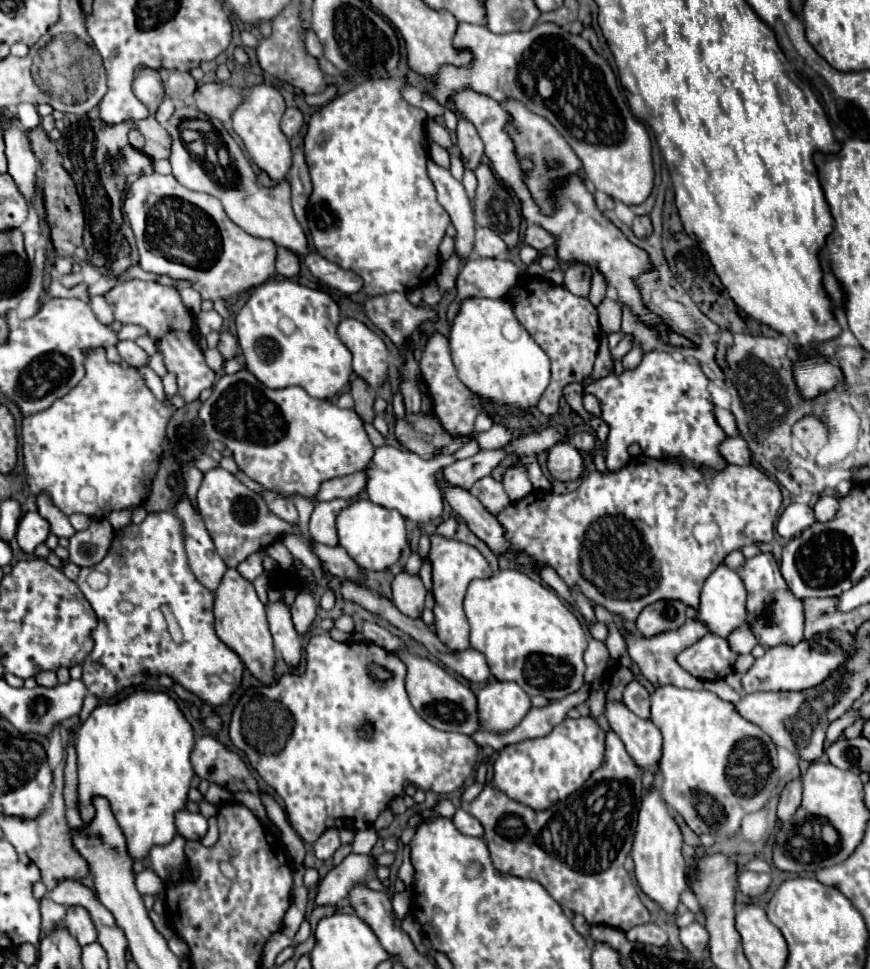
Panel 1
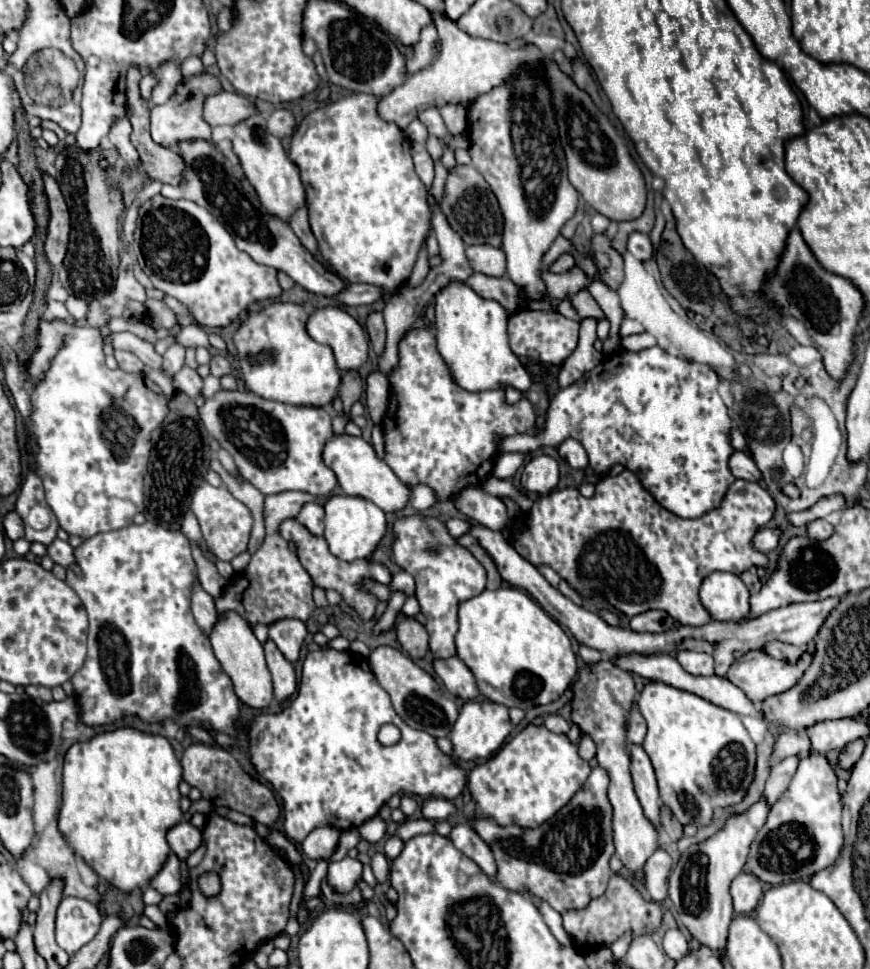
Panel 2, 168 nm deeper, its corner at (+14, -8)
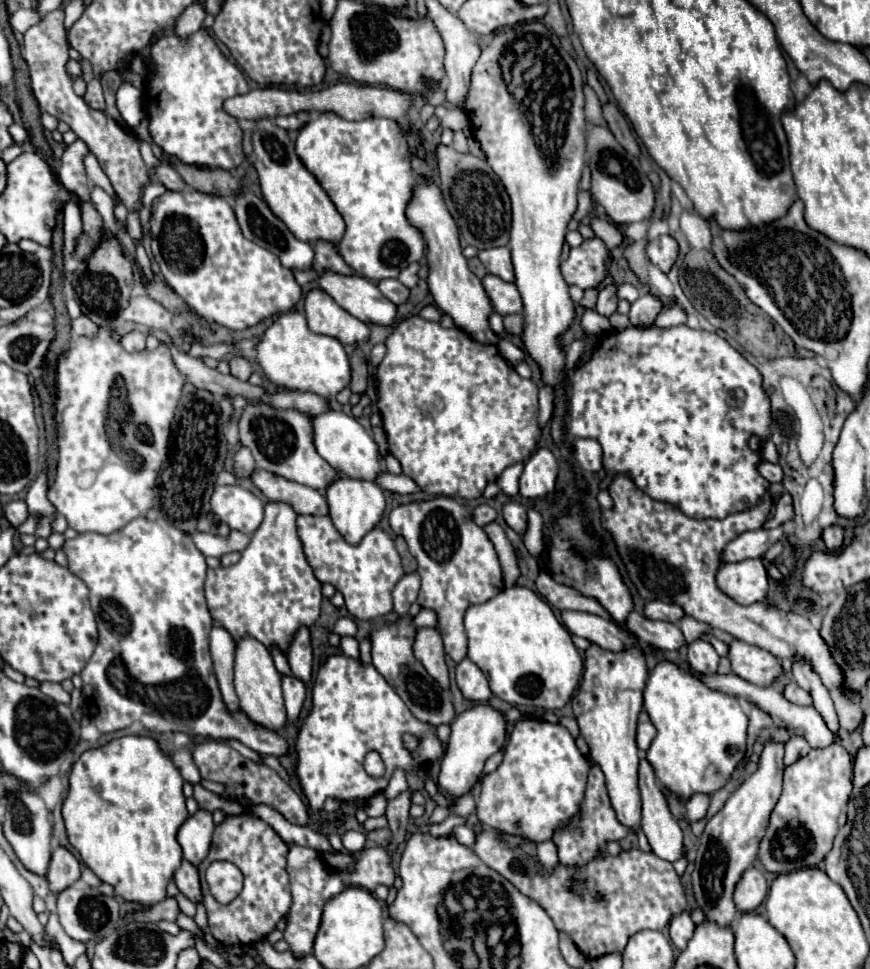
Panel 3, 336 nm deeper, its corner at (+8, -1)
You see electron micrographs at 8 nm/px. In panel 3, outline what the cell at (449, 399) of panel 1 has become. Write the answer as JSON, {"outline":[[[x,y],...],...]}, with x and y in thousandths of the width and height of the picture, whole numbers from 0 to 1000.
{"outline":[[[471,326],[464,332],[460,332],[453,343],[444,349],[444,367],[439,372],[439,376],[434,378],[434,421],[439,425],[439,438],[441,438],[441,446],[446,452],[446,460],[448,466],[460,475],[462,485],[469,493],[474,493],[485,508],[497,510],[497,512],[517,512],[517,514],[549,514],[554,512],[559,499],[568,497],[575,487],[579,483],[584,483],[591,477],[602,477],[609,473],[609,469],[616,464],[616,456],[621,452],[621,442],[616,436],[618,429],[618,400],[611,392],[598,390],[593,386],[593,382],[575,367],[570,357],[563,355],[552,355],[547,351],[543,351],[538,345],[533,345],[526,338],[508,338],[503,332],[492,332],[483,326]]]}

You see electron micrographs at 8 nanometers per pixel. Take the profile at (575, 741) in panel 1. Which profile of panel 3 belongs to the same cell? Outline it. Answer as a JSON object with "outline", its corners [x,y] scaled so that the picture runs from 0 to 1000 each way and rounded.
{"outline":[[[600,743],[591,749],[579,770],[575,791],[552,805],[554,819],[547,826],[547,840],[554,850],[577,861],[591,861],[614,869],[632,867],[637,854],[664,842],[676,795],[676,784],[646,747]]]}

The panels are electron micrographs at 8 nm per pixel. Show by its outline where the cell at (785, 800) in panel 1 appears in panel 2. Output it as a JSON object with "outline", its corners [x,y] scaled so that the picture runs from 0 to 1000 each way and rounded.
{"outline":[[[917,779],[903,781],[903,783],[899,783],[897,787],[892,787],[885,794],[885,800],[880,804],[880,814],[878,814],[878,820],[880,820],[880,825],[883,825],[885,831],[890,829],[890,825],[894,825],[894,820],[899,820],[899,816],[903,816],[908,804],[913,802],[917,785],[920,785]]]}

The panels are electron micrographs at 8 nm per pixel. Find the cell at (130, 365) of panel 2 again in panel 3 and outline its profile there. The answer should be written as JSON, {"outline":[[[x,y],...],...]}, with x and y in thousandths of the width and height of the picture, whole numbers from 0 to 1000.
{"outline":[[[154,341],[140,349],[140,357],[145,363],[163,363],[168,359],[168,345]]]}

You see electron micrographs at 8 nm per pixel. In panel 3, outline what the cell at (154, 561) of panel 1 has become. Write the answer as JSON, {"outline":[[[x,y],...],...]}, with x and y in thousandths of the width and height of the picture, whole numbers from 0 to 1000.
{"outline":[[[156,535],[140,547],[122,553],[110,549],[90,551],[85,557],[76,557],[71,568],[78,576],[78,588],[101,605],[103,623],[113,642],[113,667],[92,698],[97,702],[94,716],[99,718],[101,739],[115,755],[140,753],[161,743],[177,755],[211,755],[246,764],[271,762],[297,778],[322,780],[331,774],[331,768],[317,755],[290,745],[280,733],[262,735],[257,722],[253,722],[239,671],[244,638],[234,619],[237,576],[216,549],[198,545],[191,537]]]}

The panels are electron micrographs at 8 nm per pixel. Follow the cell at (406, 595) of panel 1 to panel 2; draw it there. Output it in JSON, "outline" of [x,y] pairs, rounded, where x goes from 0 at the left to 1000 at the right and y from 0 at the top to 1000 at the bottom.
{"outline":[[[464,637],[462,641],[455,643],[455,655],[462,666],[462,670],[474,678],[474,680],[485,680],[492,672],[492,651],[478,641]]]}

